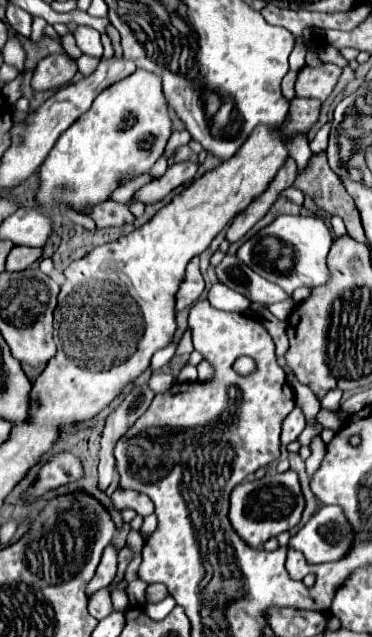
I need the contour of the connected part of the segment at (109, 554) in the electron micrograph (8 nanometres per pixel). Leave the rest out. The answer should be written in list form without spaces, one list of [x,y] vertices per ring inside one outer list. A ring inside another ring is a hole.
[[[107,547],[103,551],[101,563],[99,563],[99,567],[95,571],[95,577],[87,583],[87,589],[85,589],[87,597],[91,597],[91,593],[107,587],[113,581],[115,573],[117,573],[117,551],[113,547]]]

